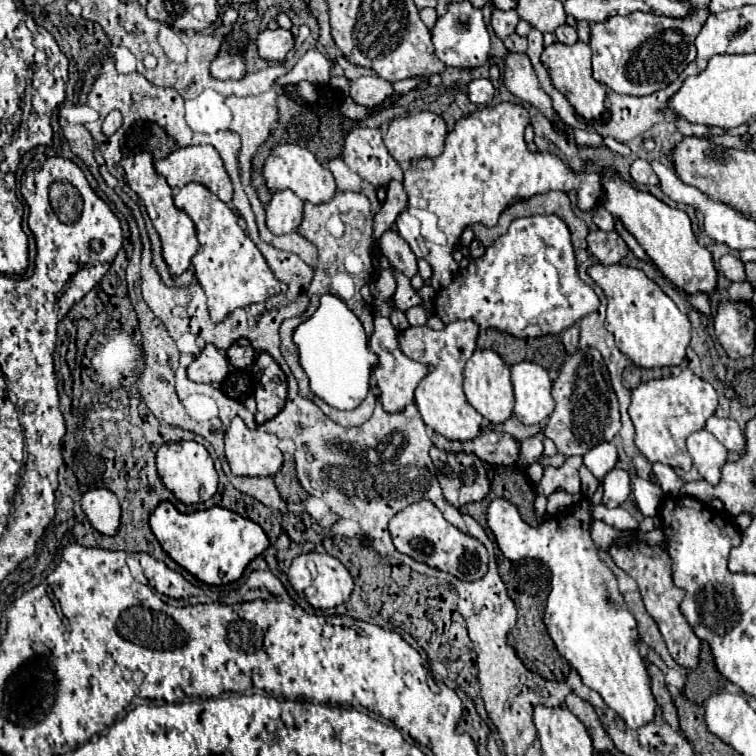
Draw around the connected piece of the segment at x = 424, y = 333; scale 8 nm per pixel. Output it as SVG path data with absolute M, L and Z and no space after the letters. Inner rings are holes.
M457 320L439 332L431 330L429 326L411 326L399 332L399 344L403 352L409 358L429 366L429 376L425 376L421 386L415 390L415 402L419 406L421 418L431 430L445 436L447 440L473 440L485 422L485 418L467 402L463 392L463 368L477 348L477 336L479 326L473 320Z

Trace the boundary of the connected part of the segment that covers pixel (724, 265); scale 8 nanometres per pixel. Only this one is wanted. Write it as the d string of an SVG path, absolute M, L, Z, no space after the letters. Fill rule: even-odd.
M725 254L721 260L721 272L731 280L731 282L745 282L745 270L743 270L743 262L733 256L733 254Z

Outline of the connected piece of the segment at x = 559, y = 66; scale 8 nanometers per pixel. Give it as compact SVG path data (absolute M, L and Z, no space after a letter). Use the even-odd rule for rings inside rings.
M581 40L575 42L573 46L555 42L543 50L541 62L547 68L547 72L551 74L553 86L567 96L567 100L573 104L573 108L579 116L583 116L585 120L595 120L603 114L603 110L605 110L603 102L607 96L607 88L603 84L599 84L591 74L591 48L589 48L589 44L585 44Z

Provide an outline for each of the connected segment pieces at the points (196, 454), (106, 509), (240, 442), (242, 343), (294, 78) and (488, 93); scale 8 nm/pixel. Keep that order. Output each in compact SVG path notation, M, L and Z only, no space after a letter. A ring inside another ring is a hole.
M181 440L181 442L163 444L157 452L157 470L159 470L163 484L183 504L207 502L217 492L217 472L213 468L213 458L205 450L205 446L195 440Z
M95 488L83 494L81 498L81 510L89 518L91 526L105 534L113 536L119 530L119 518L121 518L121 506L117 496L107 488Z
M237 416L225 432L225 456L235 476L273 476L283 454L277 448L279 438L269 432L249 430Z
M241 338L241 340L237 340L237 342L227 350L227 358L229 358L229 362L231 362L233 366L245 368L245 366L249 366L249 364L255 360L255 350L253 350L253 346L249 344L249 340Z
M309 50L297 64L295 68L277 79L277 84L286 86L289 84L299 84L299 82L309 82L313 86L327 84L331 80L331 64L329 60L319 52L319 50Z
M487 78L471 80L467 88L467 96L473 104L489 104L493 100L493 84Z

